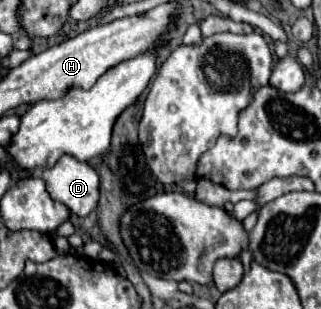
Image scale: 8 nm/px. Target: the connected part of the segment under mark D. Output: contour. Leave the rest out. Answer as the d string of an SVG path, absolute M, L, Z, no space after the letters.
M61 157L51 169L41 173L49 195L63 203L73 215L87 217L99 201L99 177L87 163Z

